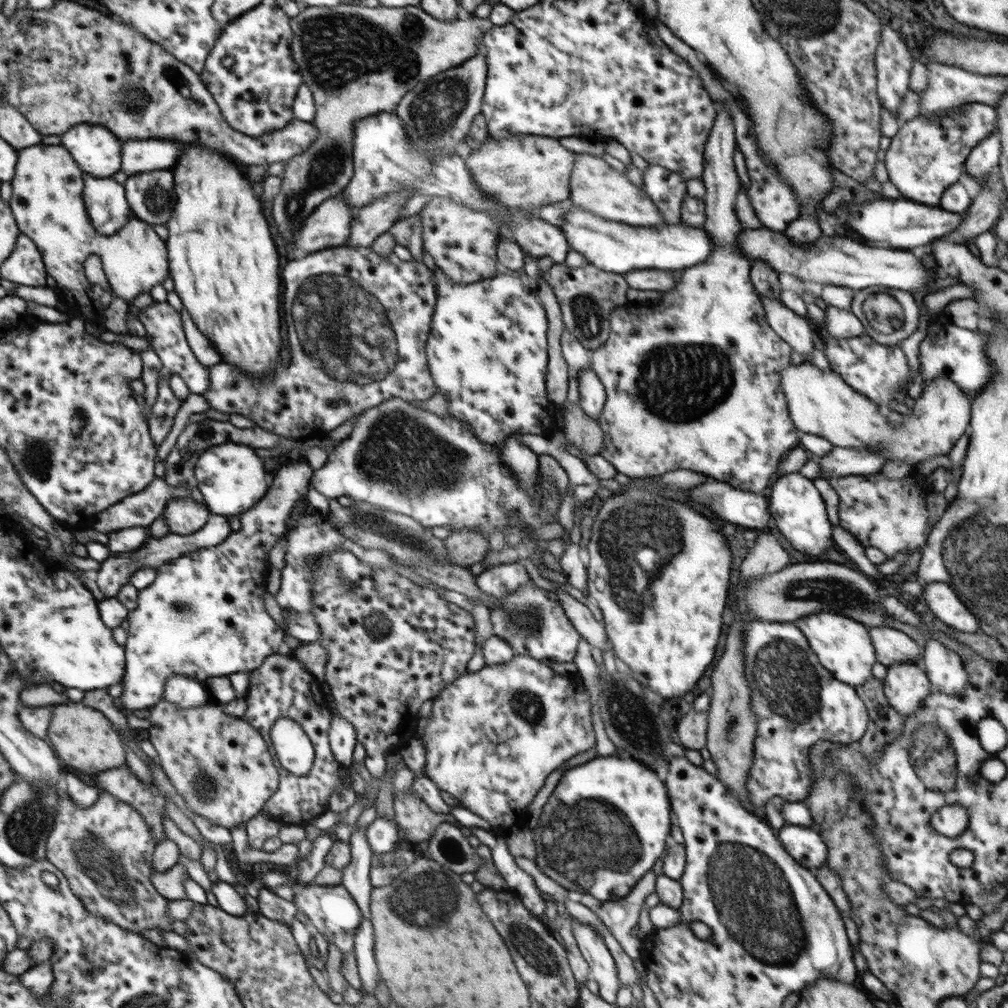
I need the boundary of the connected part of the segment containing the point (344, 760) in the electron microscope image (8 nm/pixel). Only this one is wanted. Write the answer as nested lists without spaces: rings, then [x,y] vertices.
[[[340,713],[333,714],[331,725],[329,728],[329,745],[336,757],[336,760],[344,767],[352,766],[352,754],[354,754],[354,746],[357,743],[357,734],[354,726],[345,718],[340,716]]]

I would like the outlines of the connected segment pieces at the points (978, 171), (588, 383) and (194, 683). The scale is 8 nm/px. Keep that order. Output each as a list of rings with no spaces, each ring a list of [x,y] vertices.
[[[990,134],[974,147],[965,162],[965,170],[975,179],[982,179],[995,170],[1001,155],[1001,140],[997,134]]]
[[[592,368],[582,369],[578,373],[577,380],[579,382],[580,399],[578,404],[580,408],[590,418],[598,421],[600,413],[604,409],[604,403],[606,403],[605,386]]]
[[[173,674],[167,681],[165,690],[164,699],[184,708],[202,706],[211,700],[203,682],[182,674]]]

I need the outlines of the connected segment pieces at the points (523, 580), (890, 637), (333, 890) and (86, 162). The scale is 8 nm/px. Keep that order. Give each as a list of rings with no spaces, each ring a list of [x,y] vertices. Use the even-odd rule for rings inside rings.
[[[522,563],[500,564],[487,568],[477,576],[477,585],[483,593],[502,598],[510,593],[515,594],[531,580]]]
[[[889,626],[872,627],[868,631],[878,662],[886,667],[904,661],[922,665],[922,646],[904,632]]]
[[[306,884],[300,894],[295,894],[293,901],[299,908],[300,917],[307,920],[308,925],[313,928],[315,936],[320,940],[321,951],[323,951],[319,956],[320,959],[326,962],[327,952],[329,952],[326,949],[330,945],[337,947],[343,958],[345,953],[352,952],[355,943],[354,937],[360,928],[363,914],[353,896],[346,891],[344,886]]]
[[[84,123],[73,126],[71,130],[68,130],[68,133],[60,136],[60,145],[67,147],[71,151],[71,156],[75,158],[76,162],[80,163],[80,168],[85,173],[99,179],[111,177],[116,172],[121,171],[122,142],[114,134],[110,133],[110,130],[106,129],[102,125]]]

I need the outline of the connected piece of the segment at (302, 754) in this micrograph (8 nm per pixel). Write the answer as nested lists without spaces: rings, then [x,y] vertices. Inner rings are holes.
[[[291,718],[275,722],[271,739],[280,764],[296,776],[310,772],[316,760],[315,750],[304,729]]]

